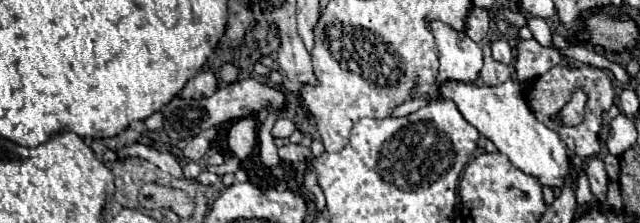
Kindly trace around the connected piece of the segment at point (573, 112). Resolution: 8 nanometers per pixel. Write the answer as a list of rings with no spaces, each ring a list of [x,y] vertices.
[[[573,89],[571,99],[565,103],[565,107],[553,119],[567,127],[579,125],[585,115],[585,103],[587,103],[587,93],[583,89]]]

